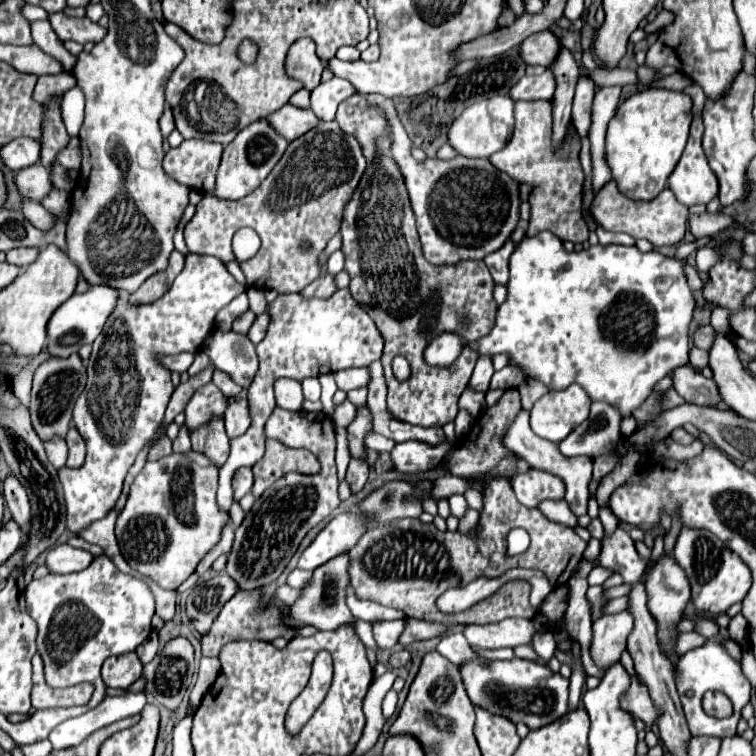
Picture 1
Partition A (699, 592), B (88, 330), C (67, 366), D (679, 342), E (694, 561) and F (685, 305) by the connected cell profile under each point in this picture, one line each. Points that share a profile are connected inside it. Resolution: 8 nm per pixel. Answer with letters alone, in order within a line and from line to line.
A E
B
C
D F

